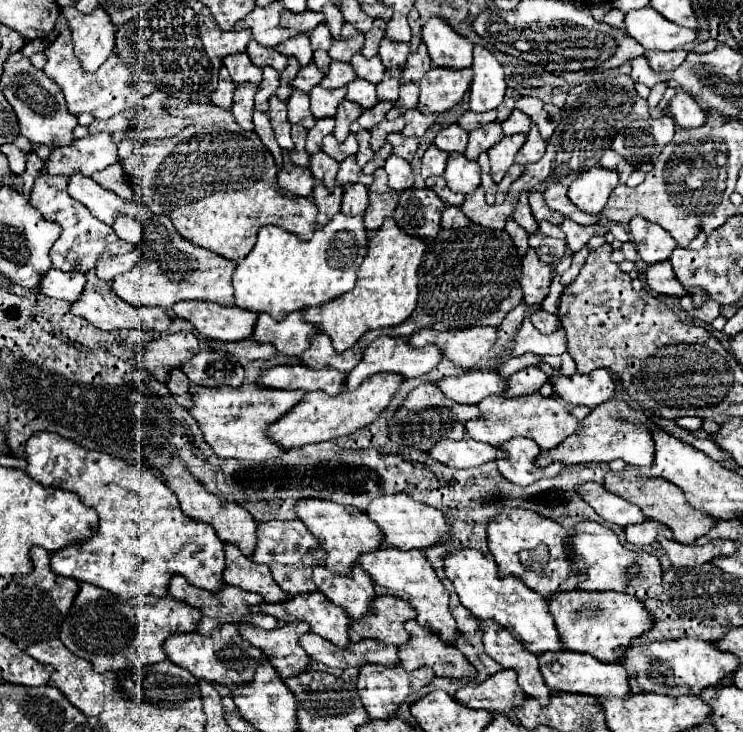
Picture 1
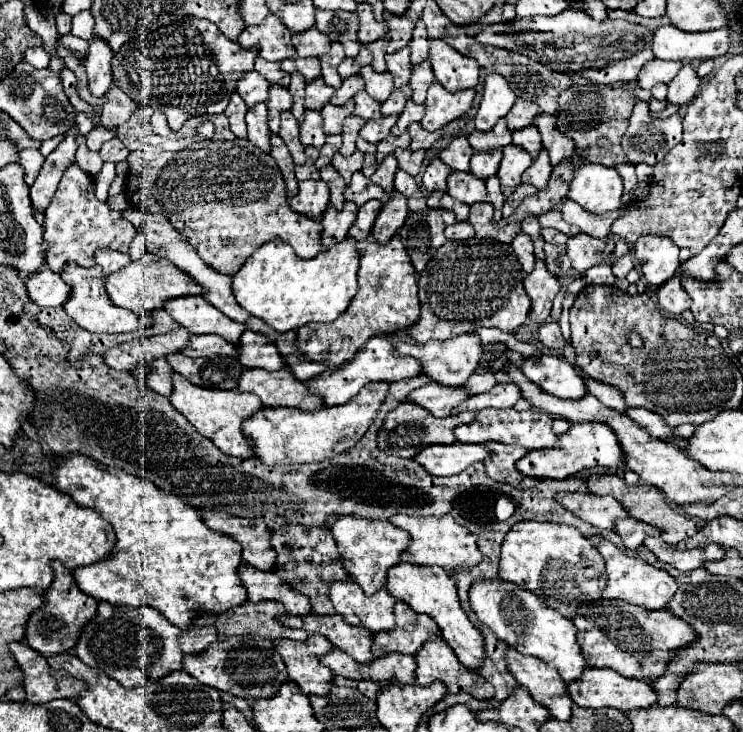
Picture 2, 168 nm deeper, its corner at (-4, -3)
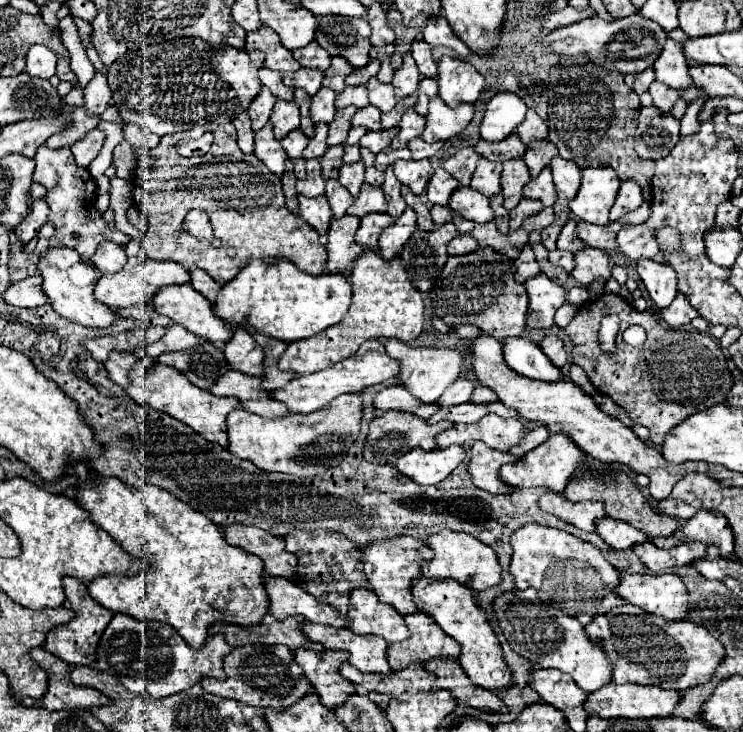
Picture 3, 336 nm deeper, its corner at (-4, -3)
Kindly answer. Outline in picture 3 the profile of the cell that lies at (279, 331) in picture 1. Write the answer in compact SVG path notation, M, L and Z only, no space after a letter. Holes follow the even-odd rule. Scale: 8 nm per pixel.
M237 327L233 339L225 345L225 357L235 371L243 371L247 375L265 373L265 351L243 327Z

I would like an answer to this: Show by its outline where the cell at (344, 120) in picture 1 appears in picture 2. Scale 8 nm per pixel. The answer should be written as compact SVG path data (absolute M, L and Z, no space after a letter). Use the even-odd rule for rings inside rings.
M351 115L351 117L349 117L349 119L345 119L345 123L343 123L343 137L357 135L357 133L361 131L361 127L363 127L363 125L365 125L365 119Z

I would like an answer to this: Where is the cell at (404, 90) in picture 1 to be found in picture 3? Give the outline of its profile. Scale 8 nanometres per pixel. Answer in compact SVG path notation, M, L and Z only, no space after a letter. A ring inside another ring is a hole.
M409 107L399 123L399 135L397 135L399 145L407 145L413 137L419 137L423 133L423 127L425 127L425 117L419 115L413 107Z

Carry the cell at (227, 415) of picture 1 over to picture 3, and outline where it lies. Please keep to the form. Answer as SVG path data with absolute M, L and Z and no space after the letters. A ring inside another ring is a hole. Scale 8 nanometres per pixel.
M137 363L131 371L131 385L125 391L139 405L151 405L157 411L173 415L175 419L189 425L195 433L199 433L207 441L217 443L221 447L227 447L229 439L227 439L225 419L233 409L239 407L237 399L233 399L233 397L215 397L209 391L203 391L203 389L195 387L193 383L189 383L189 379L185 379L185 375L181 375L181 371L177 371L169 365L161 365L161 363L157 363L153 369L145 369L143 363Z

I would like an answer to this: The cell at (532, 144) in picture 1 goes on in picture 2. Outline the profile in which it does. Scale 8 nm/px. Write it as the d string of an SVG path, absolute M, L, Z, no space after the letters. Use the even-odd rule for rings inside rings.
M541 149L541 155L533 161L533 165L525 171L523 175L523 183L533 185L537 189L545 189L549 183L549 175L551 175L551 163L549 163L549 155L545 155L545 149Z

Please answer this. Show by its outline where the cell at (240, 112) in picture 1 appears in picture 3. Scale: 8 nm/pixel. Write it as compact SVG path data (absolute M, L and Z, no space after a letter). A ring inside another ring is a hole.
M267 123L261 131L255 131L255 155L267 165L267 169L271 173L275 173L277 177L283 175L285 171L285 149L281 147L281 143L273 137L273 125Z

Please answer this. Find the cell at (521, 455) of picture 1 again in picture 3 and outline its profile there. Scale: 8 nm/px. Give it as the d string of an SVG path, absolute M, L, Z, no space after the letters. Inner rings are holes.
M475 443L471 449L471 461L469 461L469 473L473 475L475 487L485 489L489 493L513 493L517 487L507 487L507 483L499 479L499 469L501 465L513 463L515 459L519 457L485 447L483 443Z

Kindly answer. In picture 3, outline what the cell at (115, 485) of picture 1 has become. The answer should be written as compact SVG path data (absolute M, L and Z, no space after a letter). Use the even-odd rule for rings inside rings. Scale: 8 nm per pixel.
M93 477L87 479L79 489L79 505L85 507L91 513L95 525L103 527L115 541L119 541L127 553L149 559L149 569L141 575L129 579L125 579L125 575L103 575L101 579L93 579L93 583L87 585L89 595L93 595L93 599L97 599L97 603L101 603L105 609L135 615L143 621L165 621L173 625L191 647L201 647L209 625L215 621L255 625L267 613L269 601L263 589L263 561L257 555L245 553L241 547L229 545L215 523L211 523L187 503L169 495L169 491L161 491L153 485L129 487L117 477Z

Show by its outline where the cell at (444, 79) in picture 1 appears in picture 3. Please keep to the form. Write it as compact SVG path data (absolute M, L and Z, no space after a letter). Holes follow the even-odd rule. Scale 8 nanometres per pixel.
M435 95L429 101L427 125L425 125L425 131L421 137L427 143L455 137L457 133L461 133L465 129L465 125L471 121L471 117L473 117L471 103L463 103L461 107L455 109L455 107L445 105L445 101L439 95Z

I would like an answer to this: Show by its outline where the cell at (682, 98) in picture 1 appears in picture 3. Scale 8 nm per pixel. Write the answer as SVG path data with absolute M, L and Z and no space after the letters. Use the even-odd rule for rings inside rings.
M667 39L665 49L653 63L653 69L657 73L657 81L673 87L679 93L693 87L693 79L689 79L689 61L681 53L679 43L673 39Z

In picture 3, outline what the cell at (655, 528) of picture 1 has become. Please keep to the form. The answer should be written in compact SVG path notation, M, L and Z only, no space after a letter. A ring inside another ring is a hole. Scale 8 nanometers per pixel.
M603 517L601 521L597 521L597 533L613 549L629 549L649 539L649 535L635 529L633 525L627 525L625 521L615 521L611 517Z

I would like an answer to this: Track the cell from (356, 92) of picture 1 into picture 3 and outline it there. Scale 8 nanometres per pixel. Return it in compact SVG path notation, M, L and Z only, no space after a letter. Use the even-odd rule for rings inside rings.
M367 105L367 107L359 109L359 111L353 115L353 125L355 125L355 127L361 125L361 127L365 127L365 129L369 129L369 131L379 131L379 129L381 129L379 117L381 117L381 111L379 111L375 105Z

